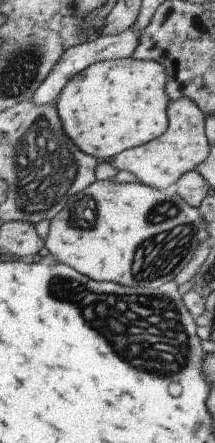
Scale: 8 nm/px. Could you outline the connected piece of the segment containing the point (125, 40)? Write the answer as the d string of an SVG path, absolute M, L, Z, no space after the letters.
M127 29L125 33L119 33L119 35L111 35L111 37L91 37L87 39L87 42L77 44L70 47L64 54L58 65L55 65L50 76L43 81L43 85L35 92L31 103L35 105L49 105L49 103L55 103L61 95L65 85L69 81L73 80L78 73L85 71L90 65L99 63L100 61L113 61L114 59L127 59L133 58L133 53L138 49L139 43L141 43L142 31L135 31L135 29Z

